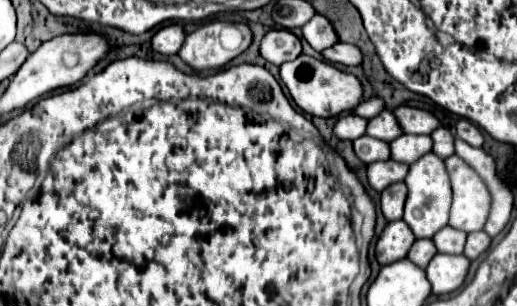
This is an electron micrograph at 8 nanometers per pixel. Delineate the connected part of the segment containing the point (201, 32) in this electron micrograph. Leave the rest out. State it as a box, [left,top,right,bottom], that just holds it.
[180,21,252,71]

